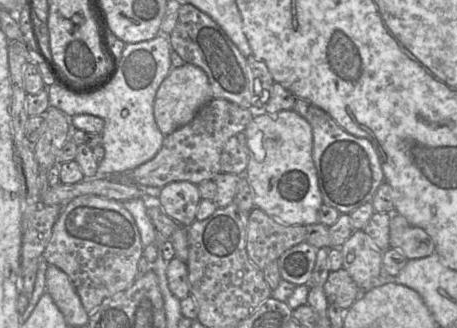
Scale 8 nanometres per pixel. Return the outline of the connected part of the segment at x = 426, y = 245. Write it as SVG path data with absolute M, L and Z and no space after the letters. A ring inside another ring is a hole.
M394 214L390 218L390 248L398 250L408 260L424 258L435 253L435 245L430 235L422 228L410 224L400 214Z

